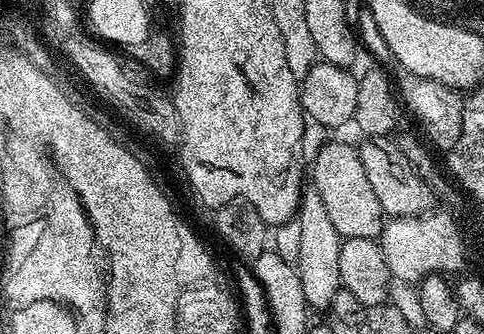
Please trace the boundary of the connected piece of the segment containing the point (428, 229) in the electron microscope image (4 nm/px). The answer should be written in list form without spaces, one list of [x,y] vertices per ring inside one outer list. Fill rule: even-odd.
[[[437,212],[421,213],[418,217],[394,217],[386,220],[385,228],[381,230],[379,244],[387,259],[390,274],[396,280],[398,277],[406,281],[410,287],[436,271],[449,274],[465,265],[465,241],[456,223],[449,221],[447,214]]]

